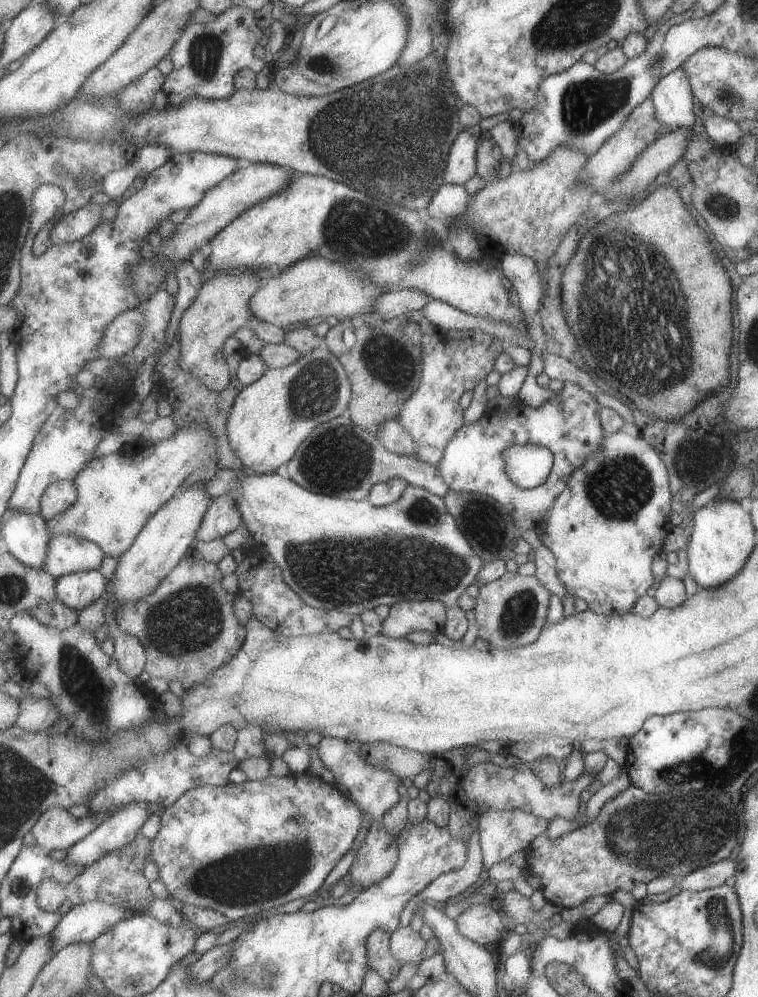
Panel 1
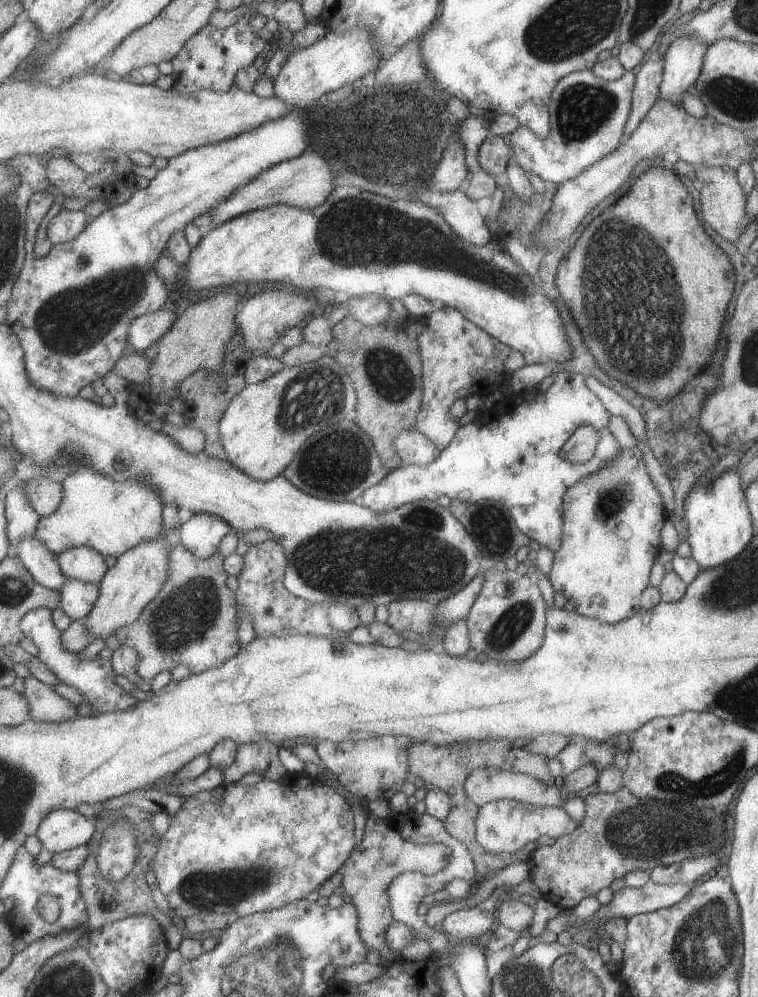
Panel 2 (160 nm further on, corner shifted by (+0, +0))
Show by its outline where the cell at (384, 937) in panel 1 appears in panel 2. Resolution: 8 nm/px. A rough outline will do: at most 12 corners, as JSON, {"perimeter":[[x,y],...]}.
{"perimeter":[[367,817],[342,885],[362,939],[389,967],[395,920],[389,887],[432,875],[451,862],[441,843],[418,845],[393,818]]}

